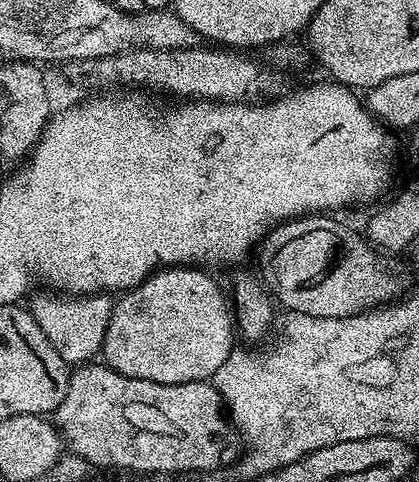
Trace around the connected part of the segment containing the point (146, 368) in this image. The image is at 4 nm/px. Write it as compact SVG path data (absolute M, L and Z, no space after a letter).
M194 265L164 267L149 275L143 283L119 294L108 321L100 352L101 362L124 377L156 381L160 385L184 385L188 381L213 380L216 369L228 361L236 349L236 319L228 295L206 269Z

